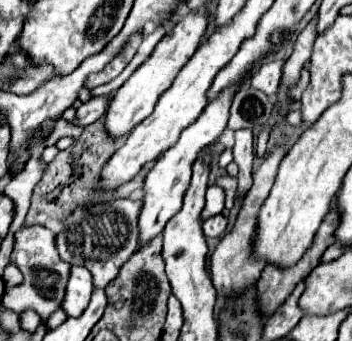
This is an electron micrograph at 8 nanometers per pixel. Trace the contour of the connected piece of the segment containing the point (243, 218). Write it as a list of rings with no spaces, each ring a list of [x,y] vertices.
[[[282,145],[274,147],[272,153],[264,159],[264,163],[254,171],[254,185],[246,193],[242,209],[238,211],[238,217],[236,217],[234,229],[232,229],[232,233],[228,233],[228,235],[224,235],[220,239],[220,243],[218,243],[218,247],[216,247],[214,255],[212,255],[212,265],[210,265],[212,283],[218,289],[218,293],[224,295],[226,299],[232,295],[232,291],[242,293],[244,287],[256,283],[256,279],[260,279],[262,269],[266,267],[266,263],[258,263],[258,259],[250,259],[250,239],[254,239],[260,205],[262,205],[262,201],[266,201],[266,197],[268,197],[268,193],[270,193],[270,189],[274,185],[274,179],[276,179],[276,173],[278,173],[278,165],[284,159],[284,155],[286,155],[286,149]]]

